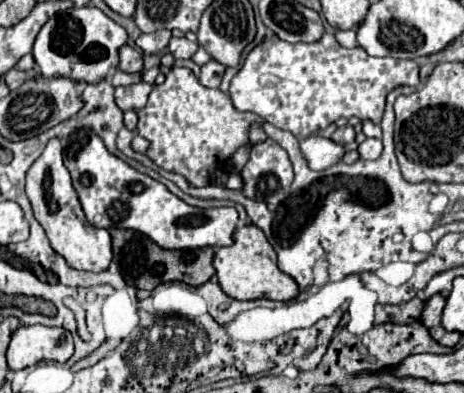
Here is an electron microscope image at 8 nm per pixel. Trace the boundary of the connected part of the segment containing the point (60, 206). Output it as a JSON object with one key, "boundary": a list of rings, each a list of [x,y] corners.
{"boundary":[[[51,138],[43,154],[33,162],[27,172],[27,196],[31,200],[37,222],[45,228],[45,234],[57,254],[61,254],[71,268],[103,272],[111,264],[111,236],[105,228],[95,228],[87,224],[83,216],[77,192],[71,184],[69,170],[63,164],[63,146],[59,138]]]}

